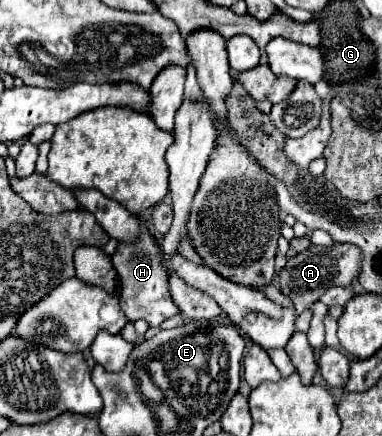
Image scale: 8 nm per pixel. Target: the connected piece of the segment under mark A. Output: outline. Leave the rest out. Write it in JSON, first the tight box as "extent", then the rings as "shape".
{"extent":[279,243,361,313],"shape":[[[333,243],[331,247],[321,247],[321,245],[311,245],[307,251],[295,255],[285,263],[281,269],[279,277],[279,287],[281,291],[291,297],[297,313],[305,311],[305,307],[313,305],[321,293],[329,287],[351,287],[359,273],[361,273],[361,249],[351,243]]]}

